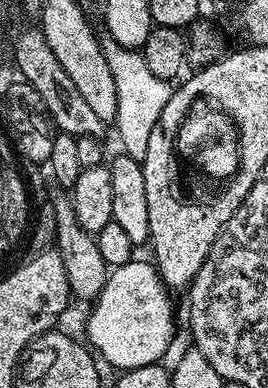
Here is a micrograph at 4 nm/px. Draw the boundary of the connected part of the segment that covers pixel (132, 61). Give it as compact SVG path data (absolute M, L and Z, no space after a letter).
M108 35L101 38L101 43L104 59L108 59L108 71L112 71L112 79L116 82L116 115L112 125L118 128L121 152L141 162L148 151L148 135L152 135L152 127L156 127L156 119L160 119L160 111L164 111L170 98L171 82L152 75L141 51L120 47L120 43Z

